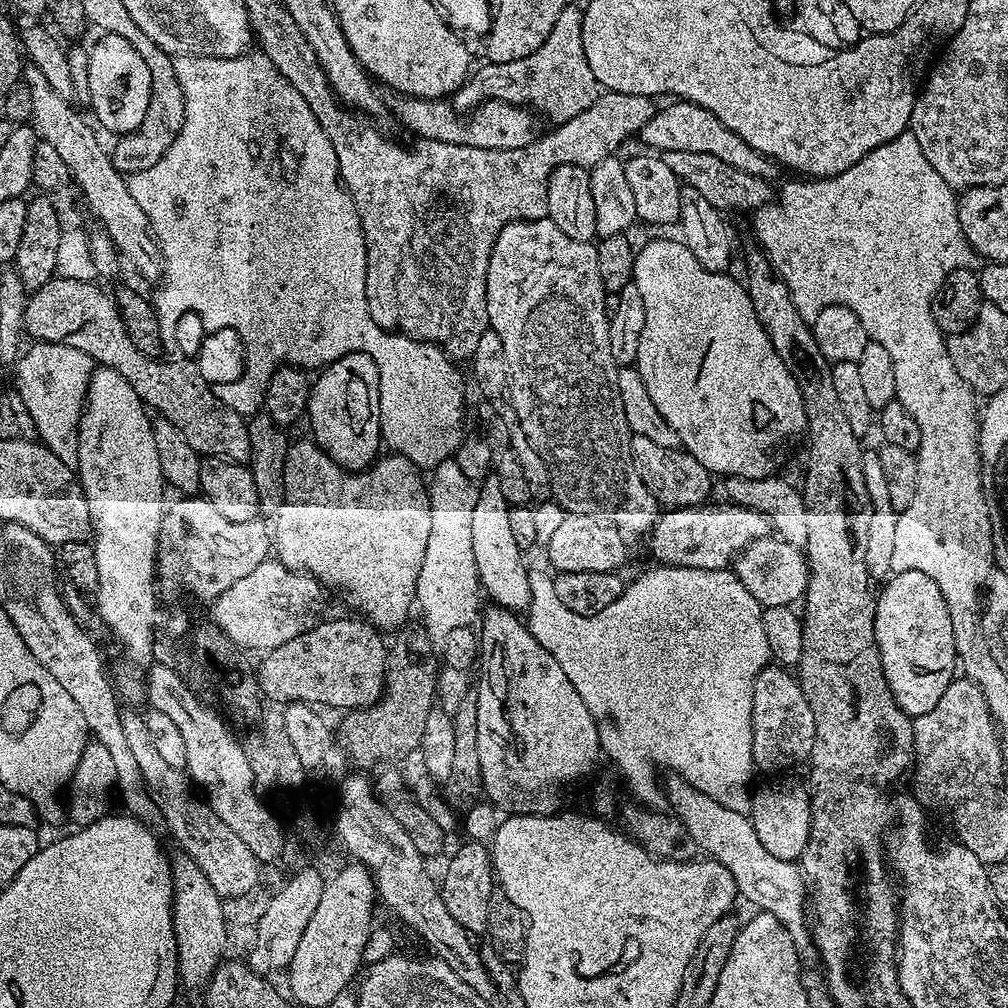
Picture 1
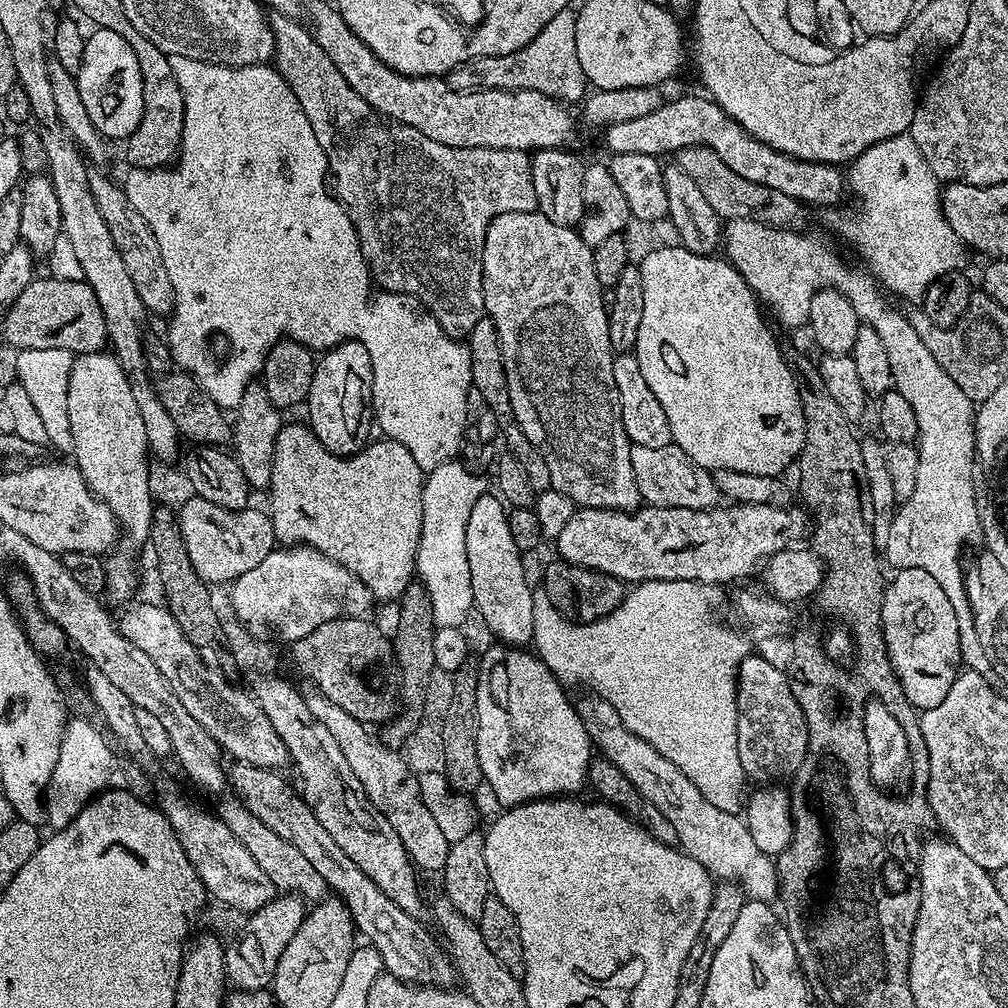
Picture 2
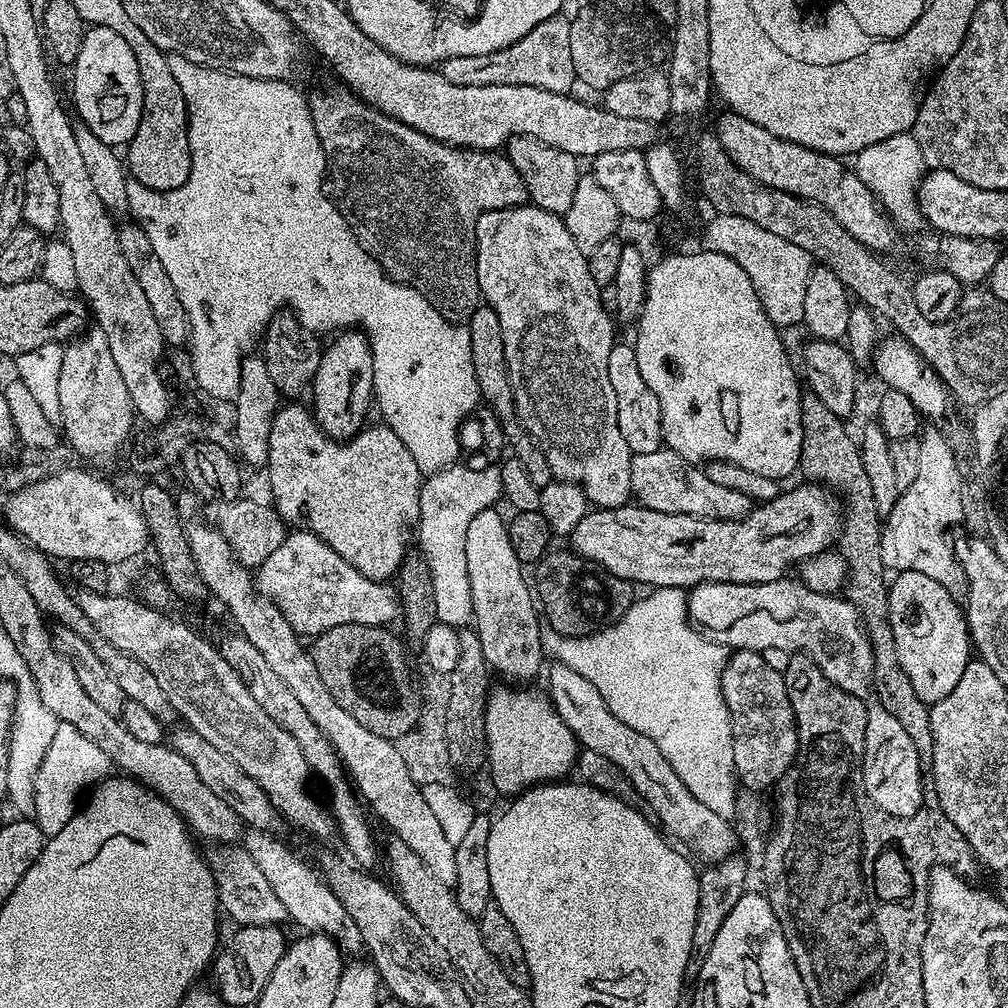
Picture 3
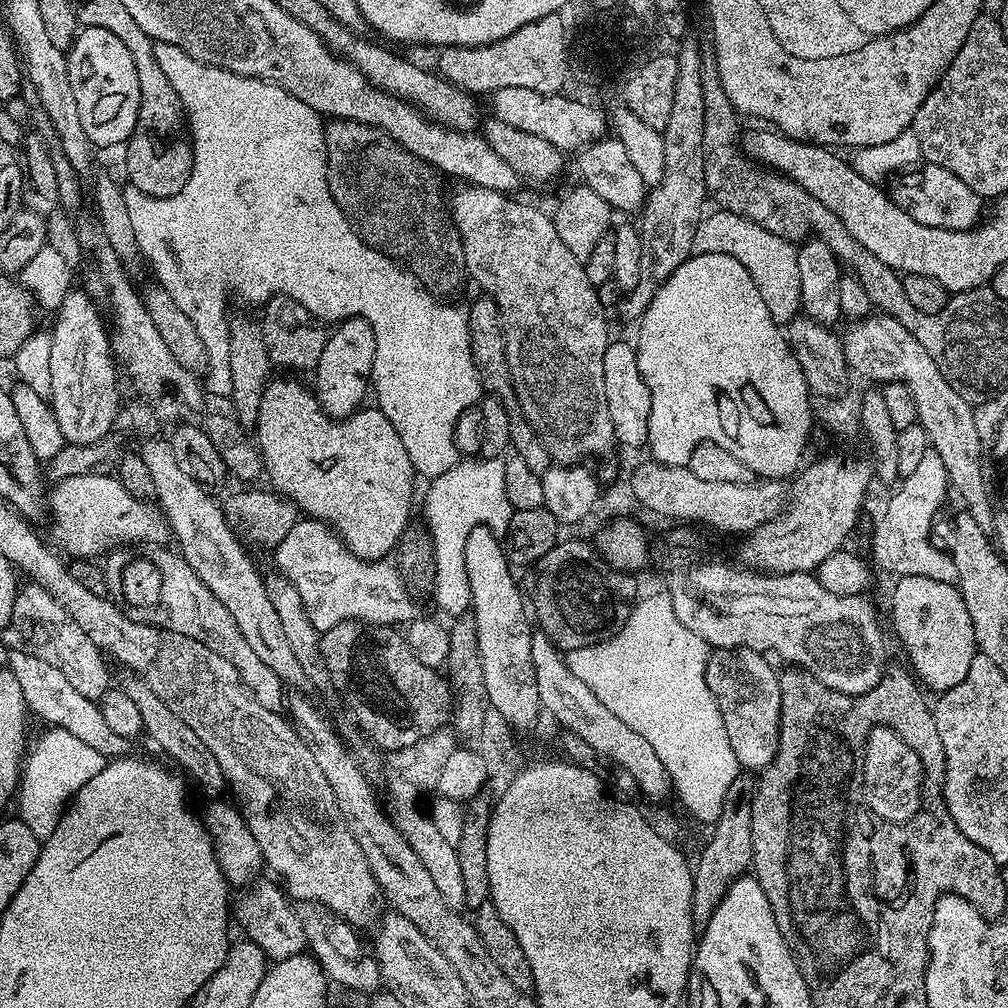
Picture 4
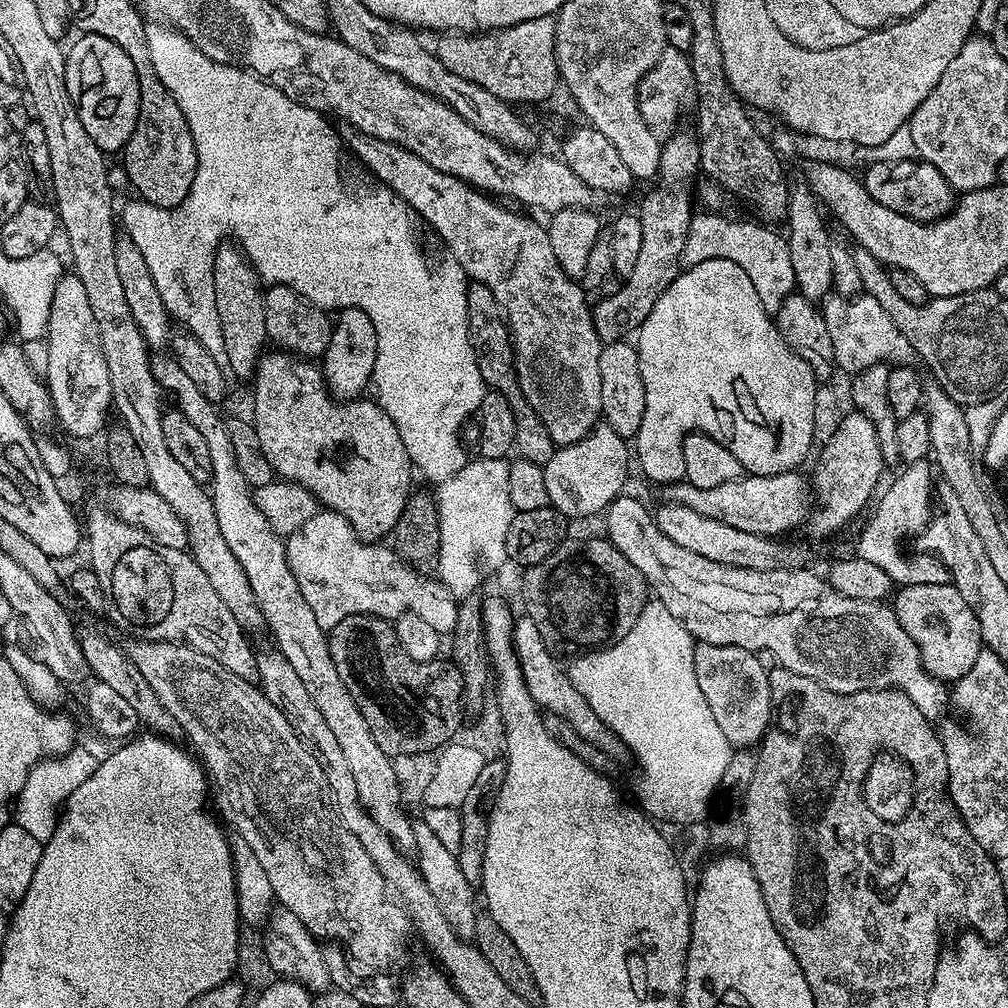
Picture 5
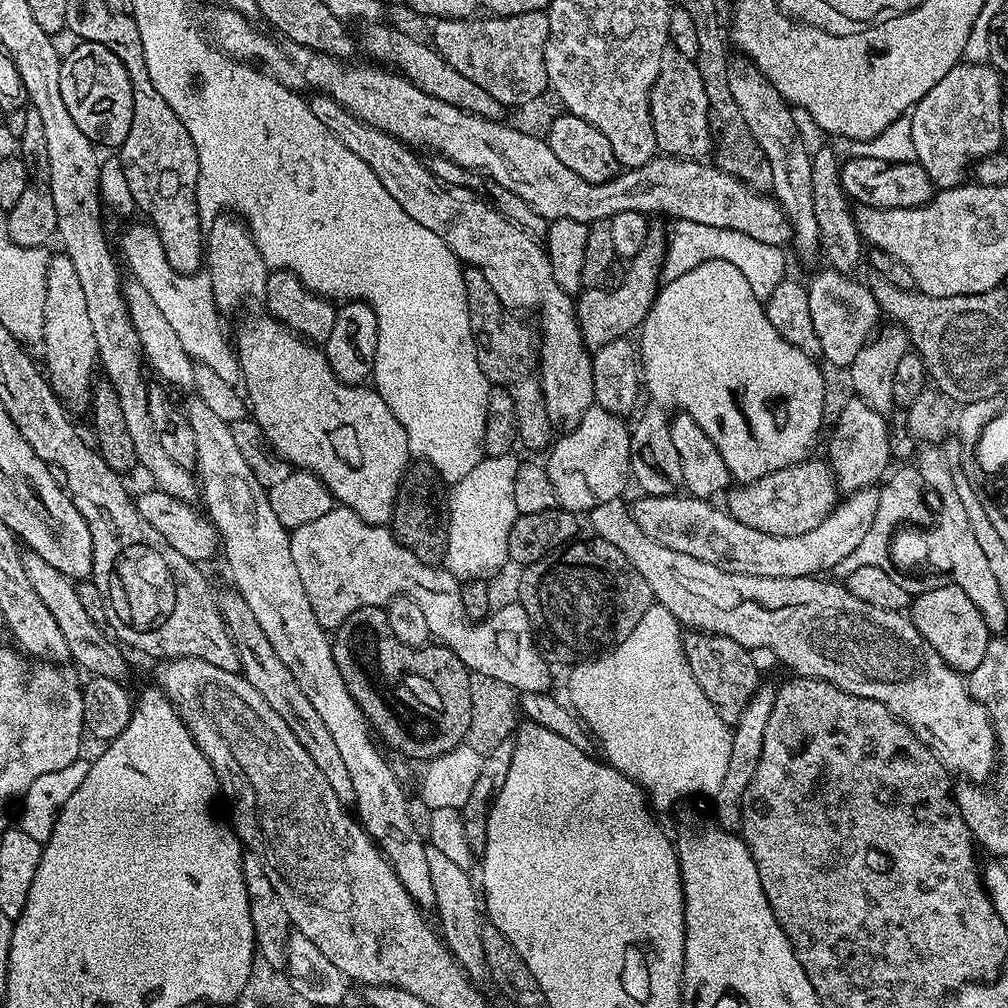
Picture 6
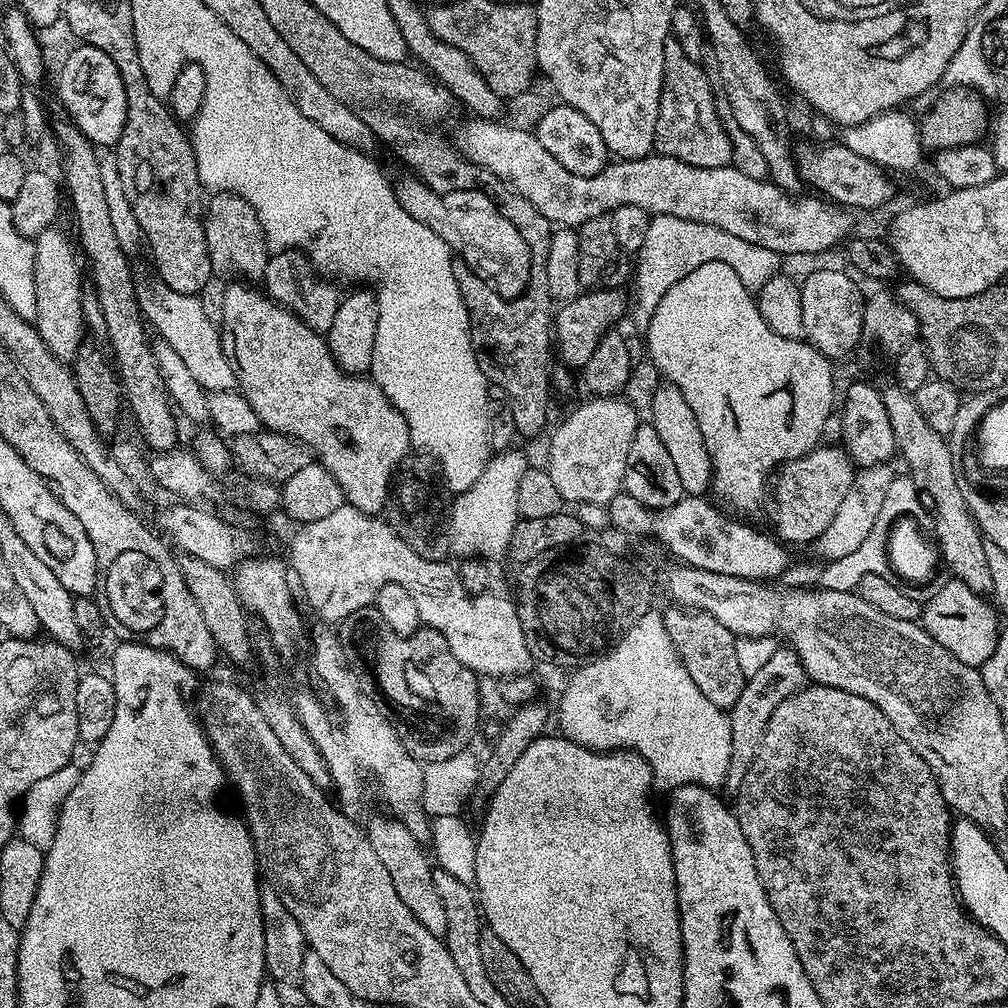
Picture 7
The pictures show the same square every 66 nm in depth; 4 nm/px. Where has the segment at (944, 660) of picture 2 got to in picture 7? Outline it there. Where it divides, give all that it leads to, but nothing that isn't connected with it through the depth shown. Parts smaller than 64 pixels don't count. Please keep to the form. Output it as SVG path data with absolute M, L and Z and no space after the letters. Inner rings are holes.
M948 578L927 600L922 608L922 627L931 634L934 642L938 642L938 646L946 646L946 650L950 650L958 662L966 662L966 666L971 668L979 668L986 658L990 658L990 654L994 654L1002 625L997 609L981 593L960 580Z

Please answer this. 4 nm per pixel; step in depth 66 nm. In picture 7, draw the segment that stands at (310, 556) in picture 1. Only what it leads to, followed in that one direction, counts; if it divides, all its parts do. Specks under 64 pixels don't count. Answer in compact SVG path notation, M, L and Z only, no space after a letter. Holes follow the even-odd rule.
M232 282L229 284L232 285L225 290L224 301L220 304L220 316L224 319L225 329L223 328L223 331L226 333L226 336L226 331L228 331L228 336L232 339L232 348L230 344L230 359L236 374L236 382L240 395L246 398L246 402L250 402L250 406L254 406L254 414L258 414L261 425L267 431L279 432L290 439L300 441L309 449L313 457L315 457L323 468L330 470L330 474L334 474L338 486L342 486L342 494L347 503L353 504L367 516L383 513L390 499L390 489L396 475L396 469L401 464L400 452L404 452L404 448L410 440L410 430L408 429L406 418L402 418L402 414L397 408L388 408L388 404L384 404L384 396L380 396L382 390L375 380L369 378L367 375L352 376L350 373L341 370L330 354L327 339L321 333L310 330L310 326L306 326L306 322L302 322L290 310L286 310L274 300L269 300L259 287L253 286L248 282Z

